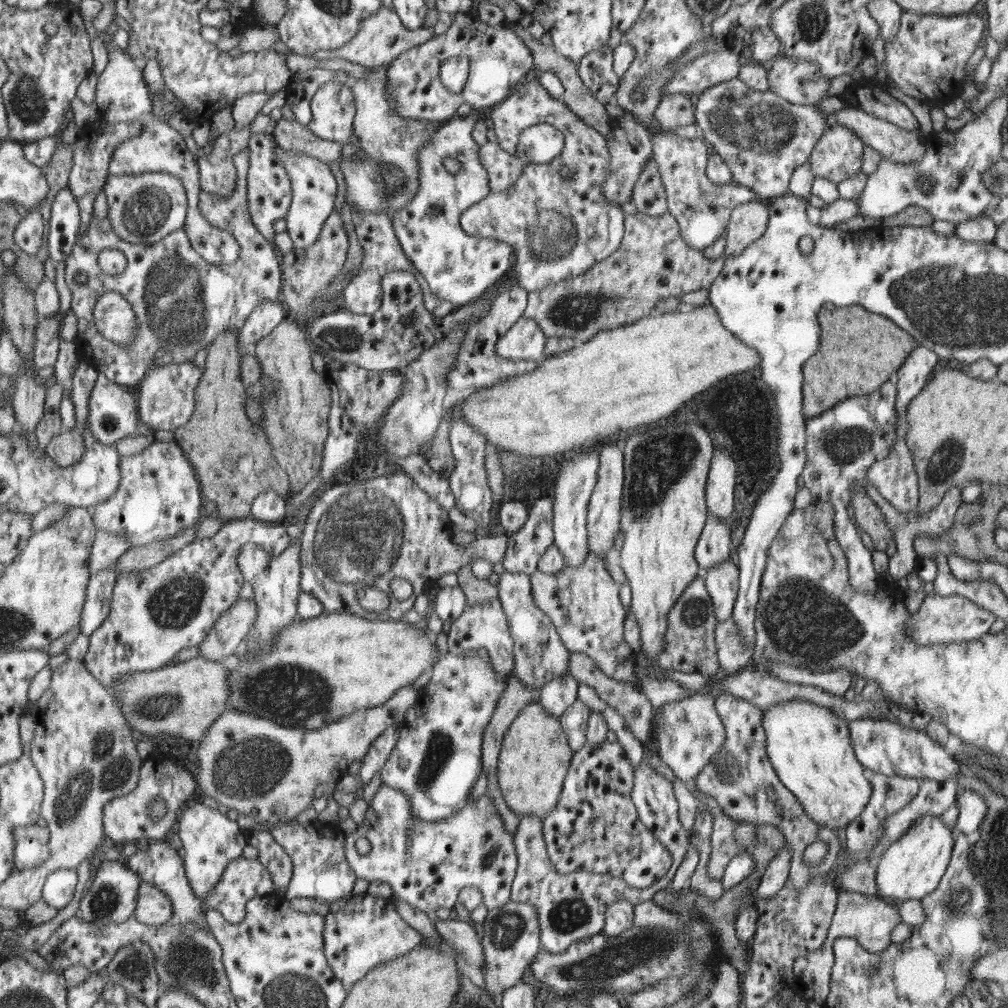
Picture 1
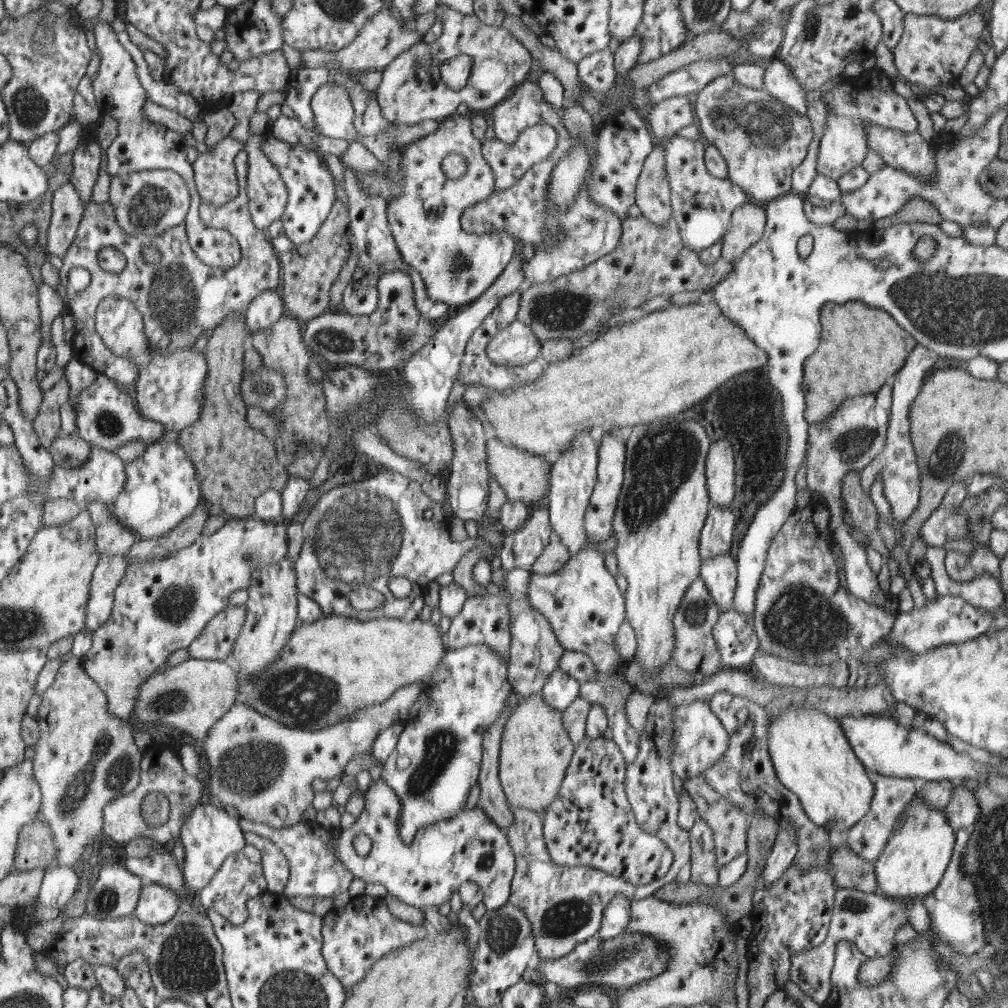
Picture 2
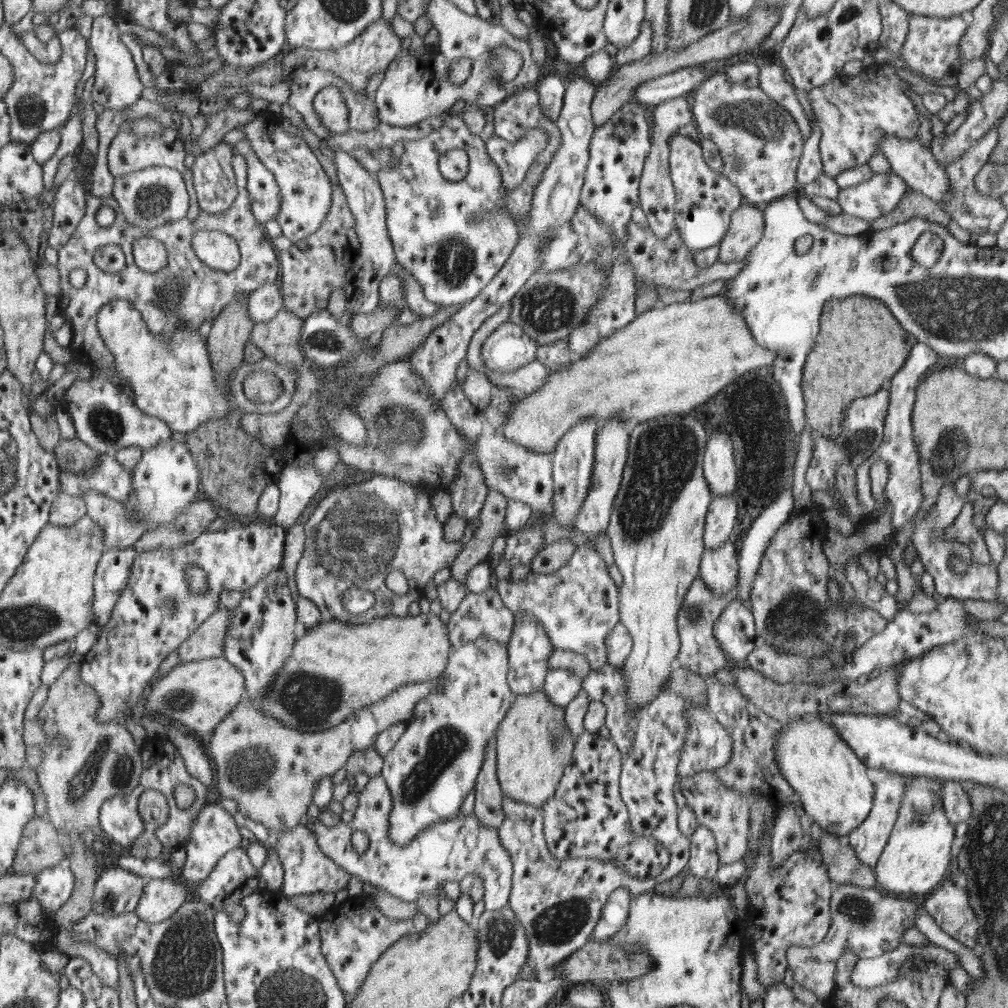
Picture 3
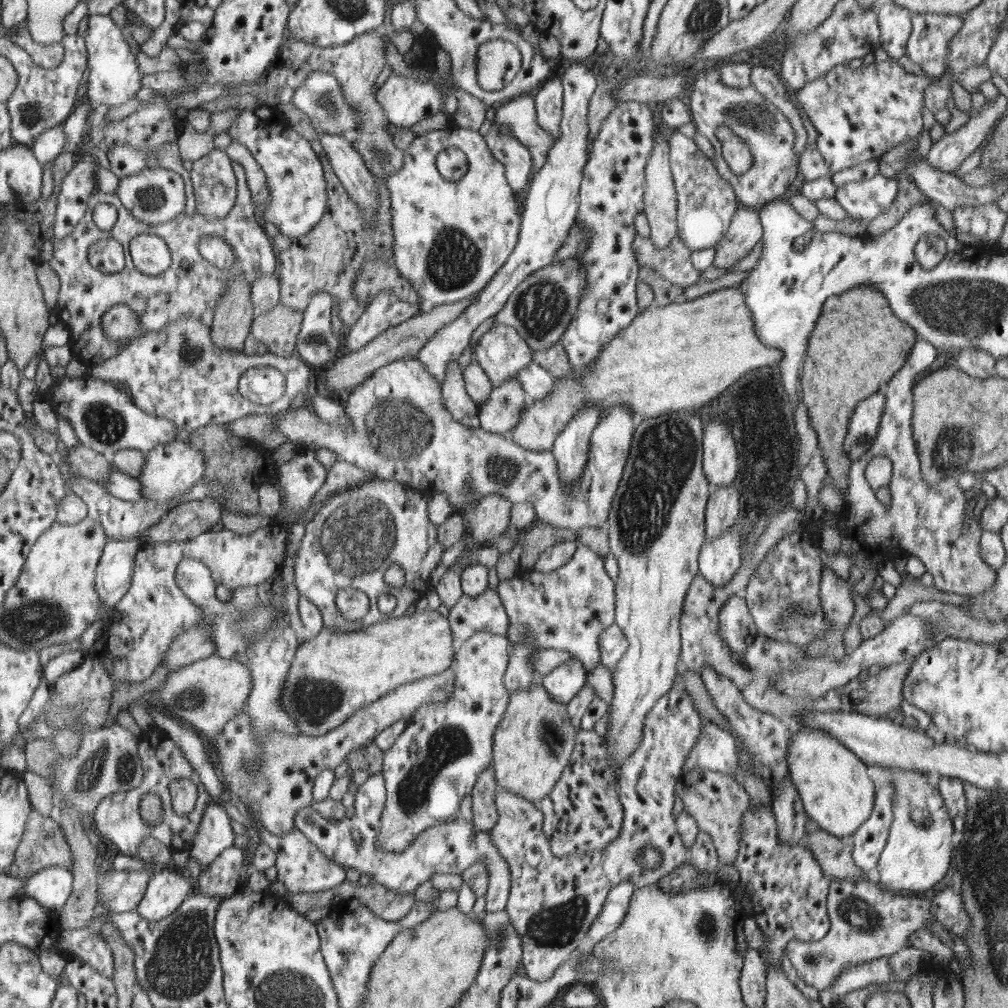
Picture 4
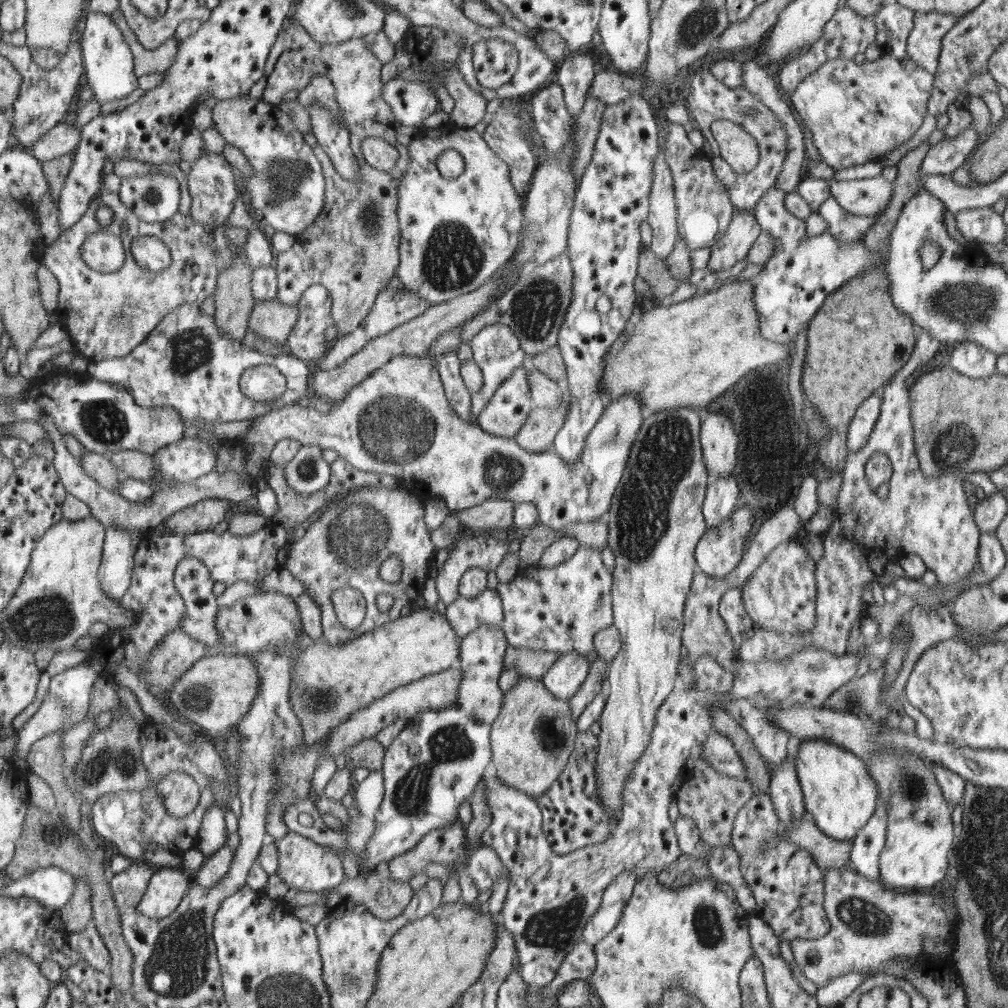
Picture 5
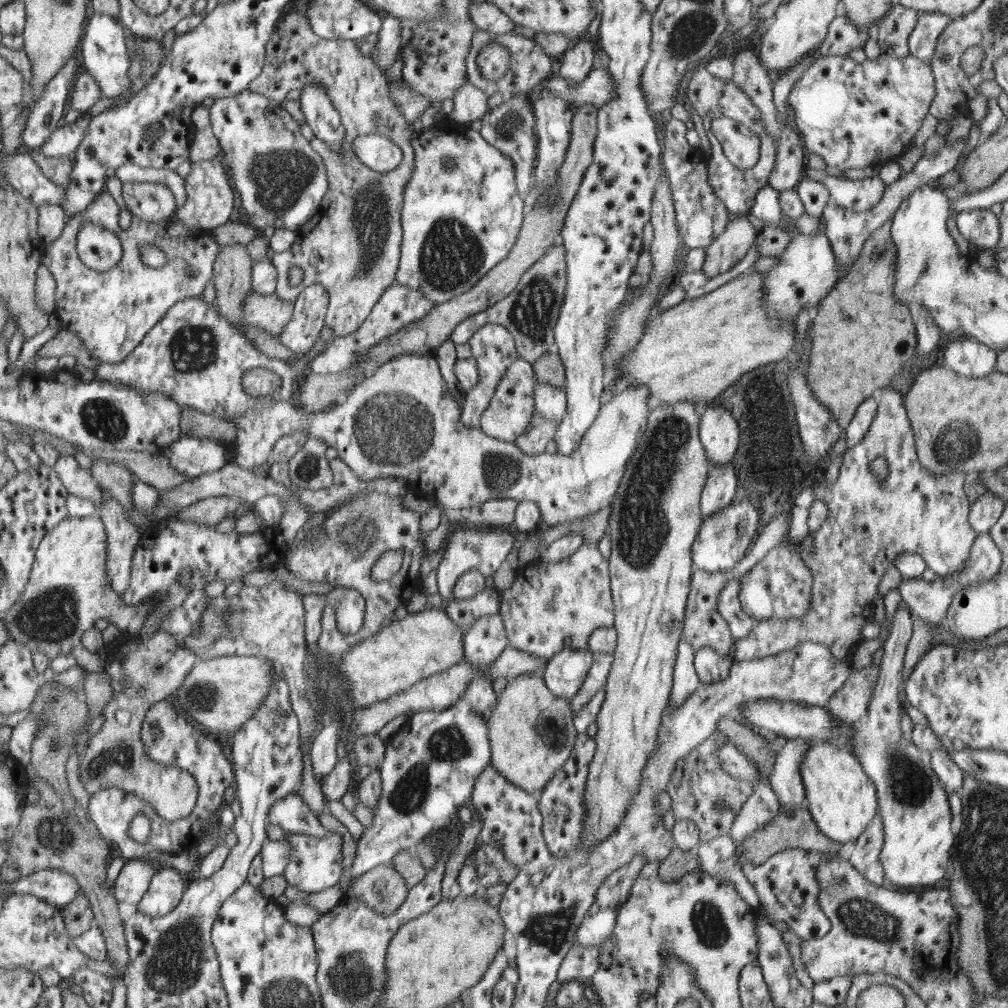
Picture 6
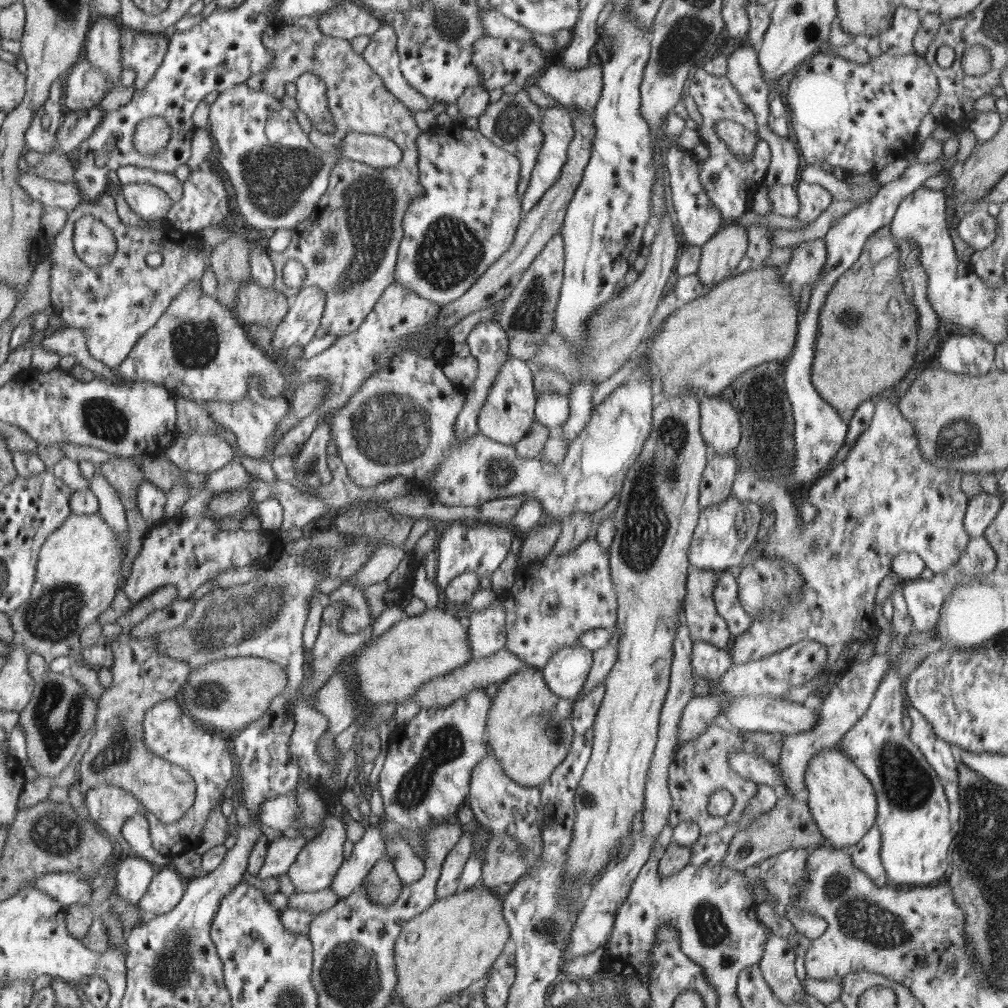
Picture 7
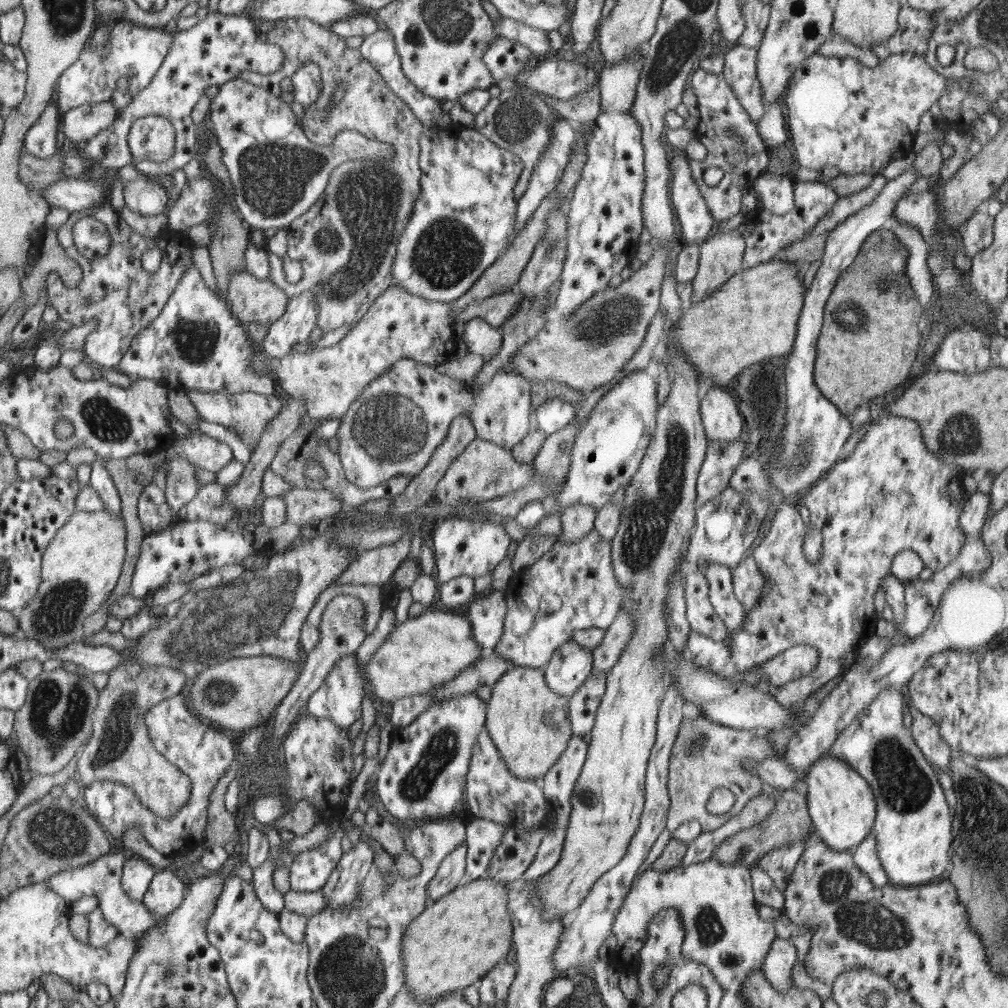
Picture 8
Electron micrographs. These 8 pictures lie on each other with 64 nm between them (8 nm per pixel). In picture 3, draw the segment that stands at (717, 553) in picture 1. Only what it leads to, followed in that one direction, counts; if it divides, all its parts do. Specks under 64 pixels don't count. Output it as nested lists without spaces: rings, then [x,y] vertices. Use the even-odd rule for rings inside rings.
[[[714,496],[706,518],[703,540],[705,549],[717,548],[727,542],[738,520],[738,504],[732,498]]]

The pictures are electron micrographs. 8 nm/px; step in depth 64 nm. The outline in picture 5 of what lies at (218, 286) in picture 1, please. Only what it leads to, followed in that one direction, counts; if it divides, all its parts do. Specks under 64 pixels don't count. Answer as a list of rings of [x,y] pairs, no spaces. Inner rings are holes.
[[[102,188],[100,192],[95,196],[94,199],[91,200],[91,206],[89,209],[82,215],[81,220],[78,220],[78,222],[74,225],[72,225],[68,230],[62,231],[60,233],[60,236],[54,240],[54,242],[47,244],[46,250],[44,251],[44,256],[40,256],[40,263],[42,266],[46,267],[47,270],[50,272],[50,274],[56,278],[58,285],[59,285],[59,292],[57,297],[57,308],[54,311],[54,314],[58,317],[60,317],[60,321],[64,324],[67,332],[69,333],[69,336],[73,342],[73,346],[77,349],[77,352],[80,352],[82,356],[84,356],[87,360],[90,360],[91,362],[96,361],[103,361],[103,360],[118,360],[121,356],[126,356],[130,351],[134,350],[134,348],[138,347],[140,343],[143,342],[144,339],[147,338],[148,335],[151,334],[152,331],[154,331],[167,317],[173,312],[176,311],[176,309],[183,307],[184,305],[188,304],[194,304],[194,305],[202,305],[206,298],[208,298],[210,295],[215,295],[216,288],[218,287],[218,279],[220,272],[224,271],[228,265],[230,265],[230,262],[232,262],[232,257],[236,255],[236,253],[244,253],[246,257],[248,257],[248,262],[250,262],[250,266],[252,268],[252,271],[256,271],[256,269],[261,267],[270,267],[272,265],[272,260],[274,260],[274,256],[272,256],[272,250],[270,250],[270,242],[266,240],[266,236],[264,236],[264,232],[260,232],[258,228],[256,228],[256,224],[254,224],[254,218],[250,216],[250,212],[248,212],[248,206],[246,206],[246,202],[244,202],[244,195],[242,195],[242,190],[240,190],[240,195],[238,195],[238,198],[236,199],[236,202],[234,203],[232,212],[228,215],[228,218],[223,222],[220,226],[212,226],[212,225],[205,225],[204,223],[201,223],[199,220],[193,219],[192,215],[190,214],[176,214],[173,218],[170,219],[169,222],[166,222],[164,224],[161,223],[148,223],[144,222],[143,220],[140,220],[136,214],[134,214],[118,197],[118,195],[110,193],[105,188]],[[98,206],[105,206],[108,207],[110,210],[112,210],[114,218],[112,219],[112,222],[104,228],[110,235],[115,235],[116,237],[120,238],[123,243],[123,248],[125,249],[125,260],[124,265],[118,269],[116,272],[112,273],[102,273],[97,272],[94,270],[91,270],[86,266],[84,260],[82,260],[82,254],[80,254],[80,249],[82,249],[82,245],[84,245],[84,238],[85,234],[88,233],[90,230],[100,230],[99,224],[97,224],[96,220],[96,211],[98,210]],[[229,226],[236,226],[236,228],[246,228],[248,230],[248,240],[242,244],[242,246],[235,246],[234,244],[230,244],[228,240],[226,240],[226,236],[224,236],[224,230],[225,228],[228,228]],[[140,236],[155,236],[156,238],[159,238],[160,242],[164,242],[165,246],[168,247],[168,250],[171,252],[171,262],[163,272],[160,273],[150,273],[150,271],[143,268],[143,266],[139,265],[139,262],[135,260],[135,256],[133,254],[133,243],[136,239],[139,239]]]

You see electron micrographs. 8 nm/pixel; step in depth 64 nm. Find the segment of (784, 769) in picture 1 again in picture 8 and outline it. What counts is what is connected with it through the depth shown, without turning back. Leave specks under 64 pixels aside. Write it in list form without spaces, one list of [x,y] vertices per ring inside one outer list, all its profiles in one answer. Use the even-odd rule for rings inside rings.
[[[822,756],[809,766],[804,780],[808,786],[809,815],[820,837],[833,851],[847,851],[857,847],[873,830],[877,803],[868,785],[856,770],[832,756]]]

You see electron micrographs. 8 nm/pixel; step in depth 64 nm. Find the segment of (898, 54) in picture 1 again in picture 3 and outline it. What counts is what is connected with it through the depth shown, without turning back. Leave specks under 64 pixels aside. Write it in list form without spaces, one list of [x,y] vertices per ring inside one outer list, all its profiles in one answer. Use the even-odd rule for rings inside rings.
[[[910,14],[908,24],[906,40],[904,46],[902,46],[902,52],[899,53],[899,57],[910,66],[911,72],[918,76],[923,74],[926,78],[934,78],[934,80],[938,80],[938,78],[942,78],[946,74],[957,74],[962,61],[961,40],[968,28],[968,22],[961,15],[944,18]]]

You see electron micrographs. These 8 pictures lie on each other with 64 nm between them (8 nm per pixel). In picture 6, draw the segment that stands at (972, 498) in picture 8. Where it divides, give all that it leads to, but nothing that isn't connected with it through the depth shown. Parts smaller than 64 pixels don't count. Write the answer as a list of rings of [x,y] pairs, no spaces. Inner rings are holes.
[[[987,490],[971,504],[968,520],[977,534],[988,533],[1005,509],[1005,502]]]

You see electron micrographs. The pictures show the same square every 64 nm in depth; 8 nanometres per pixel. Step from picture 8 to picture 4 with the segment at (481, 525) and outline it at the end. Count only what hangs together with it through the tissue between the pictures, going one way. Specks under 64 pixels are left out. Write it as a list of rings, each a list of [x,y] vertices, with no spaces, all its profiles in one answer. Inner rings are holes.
[[[495,545],[480,547],[478,551],[474,551],[472,559],[468,553],[467,547],[463,550],[457,561],[449,567],[444,573],[442,579],[437,586],[434,587],[442,604],[451,609],[463,596],[462,572],[468,565],[483,564],[487,569],[496,566],[500,553]],[[466,551],[466,554],[465,554]]]

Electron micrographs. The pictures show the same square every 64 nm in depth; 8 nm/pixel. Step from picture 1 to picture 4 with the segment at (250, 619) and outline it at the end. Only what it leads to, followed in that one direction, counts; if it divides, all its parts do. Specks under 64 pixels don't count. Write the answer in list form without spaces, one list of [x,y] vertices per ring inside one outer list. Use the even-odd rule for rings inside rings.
[[[200,627],[188,629],[171,645],[163,656],[162,663],[168,663],[169,673],[191,665],[196,661],[207,659],[216,654],[217,648],[211,636]]]

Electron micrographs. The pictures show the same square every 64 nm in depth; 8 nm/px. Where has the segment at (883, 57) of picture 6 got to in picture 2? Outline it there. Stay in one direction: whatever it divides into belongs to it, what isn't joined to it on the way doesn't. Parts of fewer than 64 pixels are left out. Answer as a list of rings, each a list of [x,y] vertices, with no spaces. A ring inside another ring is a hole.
[[[871,69],[860,77],[846,77],[838,87],[831,89],[821,98],[829,104],[829,118],[819,140],[817,171],[837,181],[852,168],[863,164],[868,154],[867,126],[876,123],[885,127],[911,133],[919,127],[918,121],[906,99],[893,89],[894,81],[879,69]]]

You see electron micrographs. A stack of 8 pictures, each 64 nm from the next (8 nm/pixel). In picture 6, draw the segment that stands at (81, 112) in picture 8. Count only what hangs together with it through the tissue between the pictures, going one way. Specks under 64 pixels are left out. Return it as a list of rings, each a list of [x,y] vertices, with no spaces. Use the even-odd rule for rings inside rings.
[[[84,113],[84,116],[78,117],[75,122],[64,123],[60,128],[55,128],[55,132],[50,139],[38,148],[40,154],[44,156],[66,156],[74,152],[84,138],[87,124],[93,116]]]

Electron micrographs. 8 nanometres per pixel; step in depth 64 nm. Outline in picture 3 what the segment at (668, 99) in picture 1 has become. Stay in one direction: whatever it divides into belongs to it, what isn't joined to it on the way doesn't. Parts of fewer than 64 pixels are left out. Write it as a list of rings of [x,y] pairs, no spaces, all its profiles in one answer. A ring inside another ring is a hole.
[[[678,97],[670,99],[660,104],[657,104],[652,109],[652,132],[654,132],[654,139],[657,142],[654,145],[653,151],[647,156],[644,167],[643,178],[641,180],[640,206],[646,215],[649,227],[655,232],[654,236],[658,240],[666,240],[668,234],[675,226],[675,188],[671,179],[669,169],[668,140],[671,139],[680,126],[686,126],[689,122],[694,123],[693,112],[690,111],[690,106],[686,97]]]

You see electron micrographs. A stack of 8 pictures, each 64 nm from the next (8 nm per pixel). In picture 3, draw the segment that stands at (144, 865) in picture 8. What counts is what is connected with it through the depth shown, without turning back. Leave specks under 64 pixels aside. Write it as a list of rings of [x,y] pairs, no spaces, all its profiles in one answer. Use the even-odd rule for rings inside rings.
[[[119,867],[106,868],[95,882],[92,913],[121,914],[135,910],[146,880]]]

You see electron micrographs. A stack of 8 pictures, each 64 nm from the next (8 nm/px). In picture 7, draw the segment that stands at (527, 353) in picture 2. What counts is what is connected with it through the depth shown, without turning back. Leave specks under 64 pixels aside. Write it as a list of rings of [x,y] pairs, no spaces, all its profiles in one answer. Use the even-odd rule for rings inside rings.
[[[496,321],[481,322],[478,327],[474,327],[466,340],[471,350],[471,355],[477,358],[478,363],[478,378],[470,388],[463,390],[464,404],[459,412],[455,422],[455,437],[457,444],[465,438],[473,437],[479,432],[478,428],[478,413],[483,402],[486,402],[486,397],[494,385],[494,379],[498,375],[498,371],[503,367],[503,364],[509,359],[509,338],[504,328]]]

